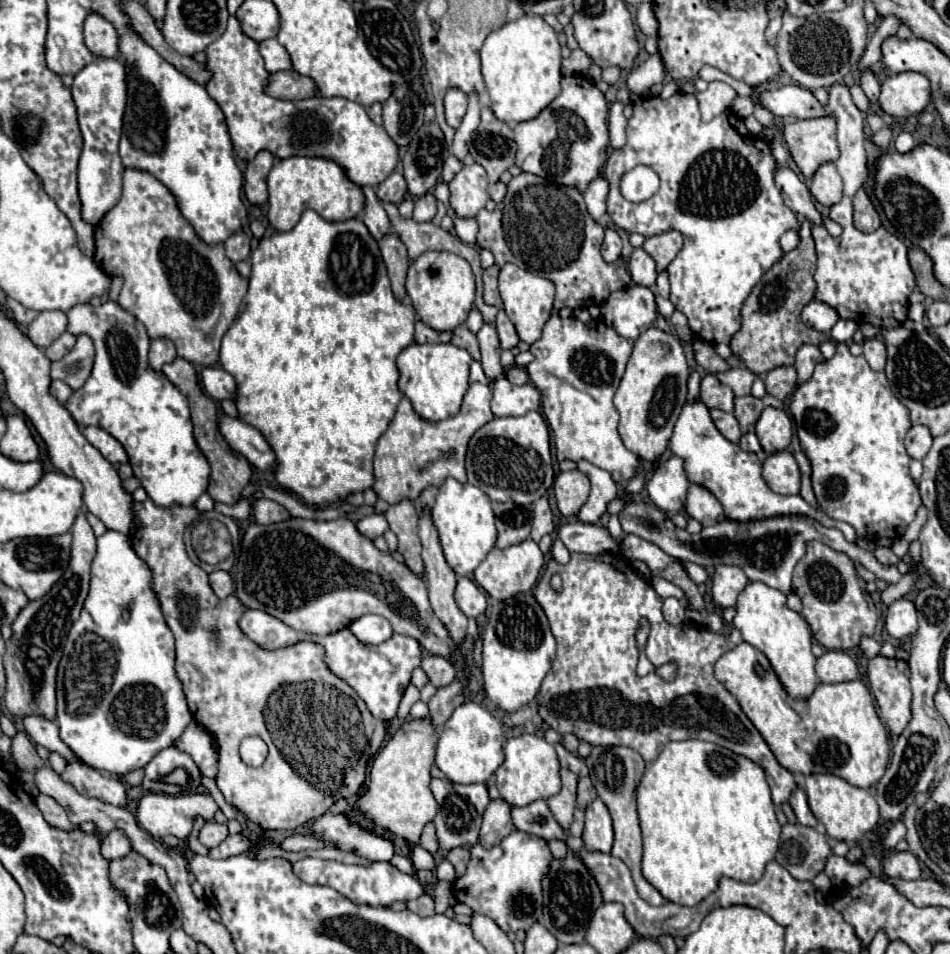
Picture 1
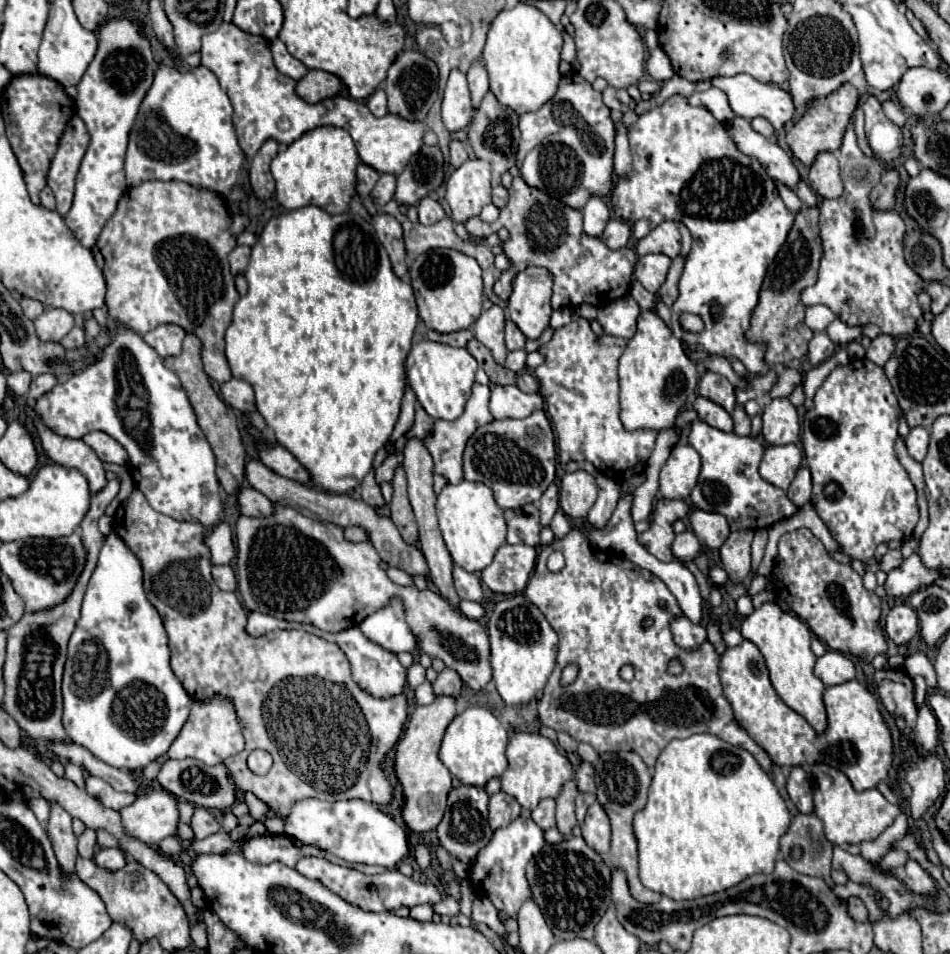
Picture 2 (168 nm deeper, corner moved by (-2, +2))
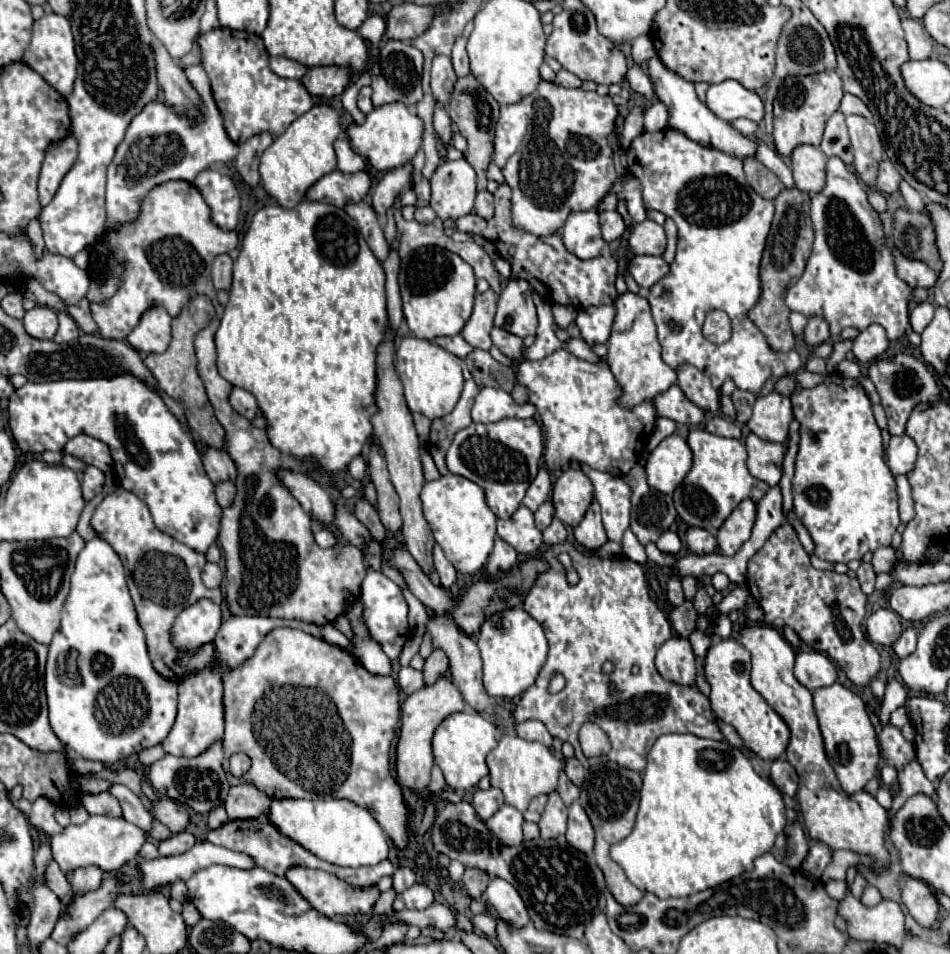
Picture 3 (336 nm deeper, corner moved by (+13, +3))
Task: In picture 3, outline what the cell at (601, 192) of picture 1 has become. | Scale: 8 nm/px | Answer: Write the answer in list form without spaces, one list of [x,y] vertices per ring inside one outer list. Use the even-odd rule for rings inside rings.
[[[596,210],[572,212],[560,234],[568,252],[572,252],[580,260],[598,258],[602,254],[602,248],[606,246]]]

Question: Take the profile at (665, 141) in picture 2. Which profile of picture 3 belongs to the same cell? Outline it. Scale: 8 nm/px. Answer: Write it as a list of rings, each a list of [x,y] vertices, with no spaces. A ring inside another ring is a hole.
[[[664,128],[662,132],[644,132],[634,138],[628,148],[628,164],[628,170],[644,186],[644,206],[662,212],[678,226],[678,248],[674,262],[670,264],[670,274],[654,284],[648,294],[654,322],[658,326],[658,340],[662,344],[664,362],[672,368],[678,368],[680,364],[696,366],[710,376],[716,390],[720,390],[726,378],[732,378],[736,388],[748,390],[754,396],[760,394],[768,378],[794,374],[802,366],[798,352],[772,350],[758,326],[748,318],[748,310],[760,298],[760,258],[764,252],[766,236],[770,232],[774,204],[772,200],[758,196],[748,186],[742,170],[742,160],[726,152],[700,146],[698,142],[686,138],[686,134],[682,134],[680,130]],[[712,310],[724,310],[732,322],[732,336],[724,344],[712,344],[702,336],[704,318]]]

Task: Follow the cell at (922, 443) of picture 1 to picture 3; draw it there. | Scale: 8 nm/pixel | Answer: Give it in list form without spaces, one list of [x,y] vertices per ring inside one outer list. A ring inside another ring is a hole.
[[[906,434],[892,436],[886,456],[888,456],[888,468],[894,476],[908,474],[916,466],[916,456],[918,456],[916,442]]]

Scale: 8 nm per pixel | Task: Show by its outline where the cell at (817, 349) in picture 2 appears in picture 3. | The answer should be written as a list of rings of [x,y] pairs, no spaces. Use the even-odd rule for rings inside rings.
[[[810,316],[806,330],[804,330],[804,340],[810,346],[818,346],[830,338],[828,334],[828,322],[822,316]]]

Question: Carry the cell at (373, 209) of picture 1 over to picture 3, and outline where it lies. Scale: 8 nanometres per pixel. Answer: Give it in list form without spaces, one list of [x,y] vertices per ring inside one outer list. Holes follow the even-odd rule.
[[[340,136],[340,138],[336,140],[334,148],[336,148],[336,156],[338,156],[338,170],[348,172],[348,174],[354,174],[354,172],[364,170],[366,160],[352,150],[350,140],[348,140],[346,136]]]

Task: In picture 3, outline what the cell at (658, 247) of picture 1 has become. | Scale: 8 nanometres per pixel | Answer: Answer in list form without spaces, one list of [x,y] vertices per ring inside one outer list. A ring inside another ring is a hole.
[[[644,220],[644,222],[636,224],[636,230],[632,232],[628,244],[634,250],[634,254],[660,256],[666,250],[664,228],[652,220]]]

